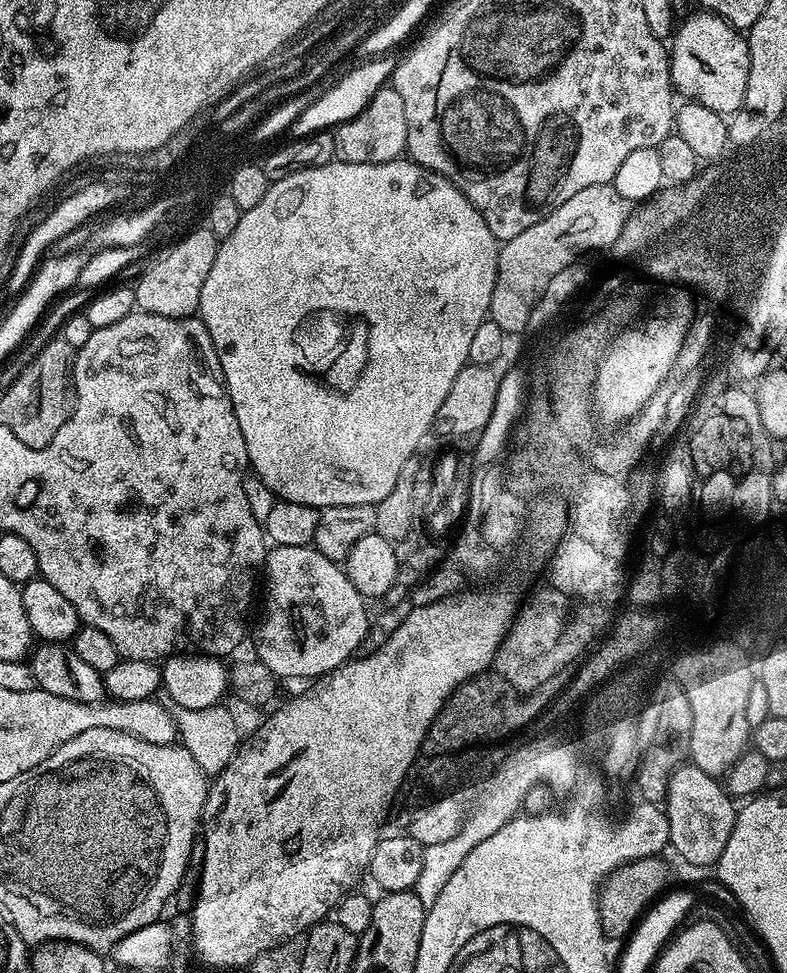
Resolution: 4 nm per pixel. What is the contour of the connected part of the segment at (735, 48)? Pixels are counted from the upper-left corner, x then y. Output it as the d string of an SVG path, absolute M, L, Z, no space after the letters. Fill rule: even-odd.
M696 10L693 16L688 16L684 21L679 21L678 27L675 29L674 35L670 40L670 63L672 65L672 86L677 93L684 95L683 99L688 102L695 102L706 106L710 110L719 112L721 114L731 114L745 107L746 101L749 99L746 94L746 78L750 78L750 54L748 53L749 41L732 25L726 23L721 16L715 16L713 12L706 12L703 10Z

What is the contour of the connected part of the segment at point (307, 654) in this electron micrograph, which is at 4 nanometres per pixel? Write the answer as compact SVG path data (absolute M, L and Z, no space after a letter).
M272 546L264 557L263 575L268 575L268 605L256 628L255 659L263 662L272 675L308 676L327 675L351 659L368 632L365 599L354 589L347 572L337 561L326 558L314 546Z

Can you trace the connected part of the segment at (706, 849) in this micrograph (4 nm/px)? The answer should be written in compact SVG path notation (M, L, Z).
M681 763L672 772L668 780L667 795L662 807L668 816L671 851L676 851L688 864L696 868L711 869L719 860L722 850L726 850L726 842L730 842L730 834L734 830L738 811L733 797L717 777L706 774L696 764Z

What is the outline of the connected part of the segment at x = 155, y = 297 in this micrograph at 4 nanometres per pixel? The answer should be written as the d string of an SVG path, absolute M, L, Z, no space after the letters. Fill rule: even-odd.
M201 227L200 235L192 236L186 242L177 239L176 252L172 256L165 251L159 260L153 262L134 284L136 290L136 306L141 312L158 314L166 318L182 318L196 316L200 311L202 285L206 283L206 274L210 274L210 266L214 266L216 251L220 248L220 240L214 242Z

